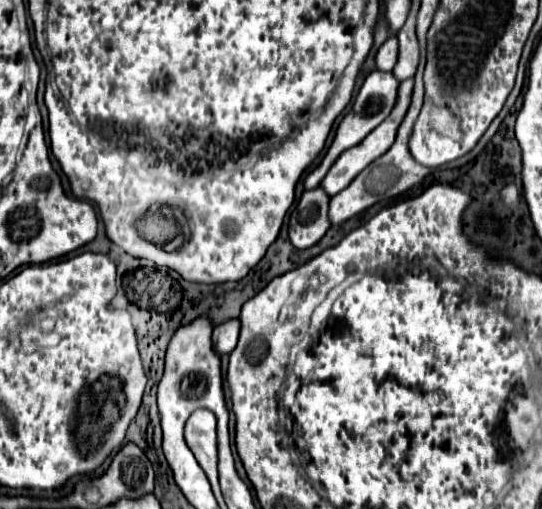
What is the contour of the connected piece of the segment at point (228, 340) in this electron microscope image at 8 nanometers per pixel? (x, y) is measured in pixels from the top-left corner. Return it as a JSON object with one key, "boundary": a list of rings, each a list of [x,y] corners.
{"boundary":[[[237,318],[221,322],[213,328],[213,344],[219,354],[229,354],[237,346],[239,330],[241,330],[241,322]]]}

